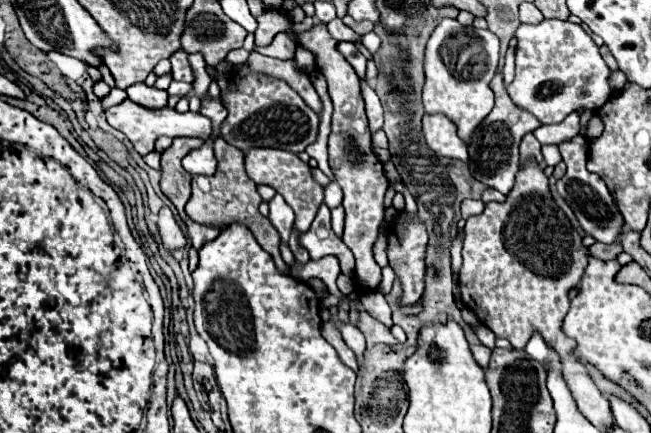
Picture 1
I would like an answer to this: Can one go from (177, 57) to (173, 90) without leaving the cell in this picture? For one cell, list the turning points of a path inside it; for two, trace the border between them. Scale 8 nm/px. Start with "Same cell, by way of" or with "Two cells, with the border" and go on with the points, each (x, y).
Two cells, with the border (173, 79), (175, 81), (184, 81), (187, 83), (192, 83)

